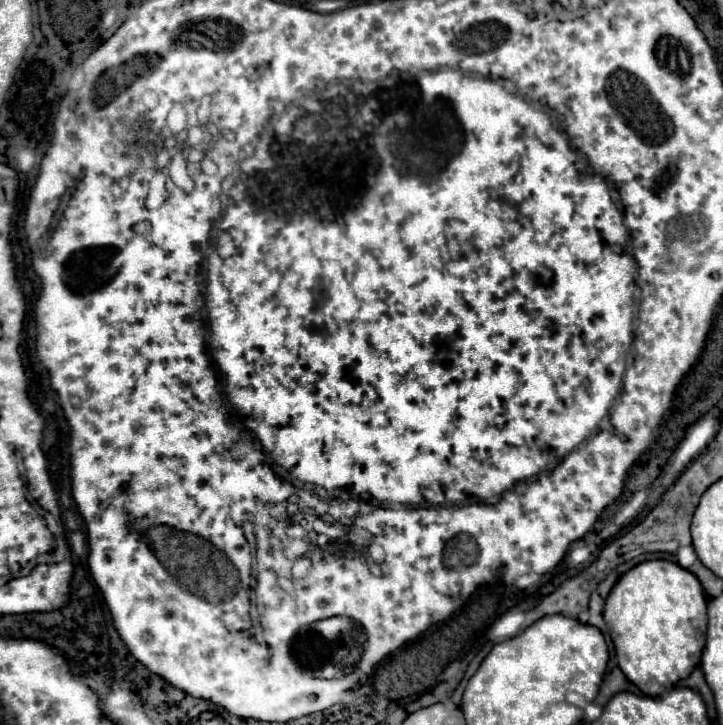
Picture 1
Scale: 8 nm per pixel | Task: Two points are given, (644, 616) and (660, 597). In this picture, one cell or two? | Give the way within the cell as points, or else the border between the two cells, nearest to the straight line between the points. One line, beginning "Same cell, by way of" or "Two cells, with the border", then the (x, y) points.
Same cell, by way of (658, 611)

